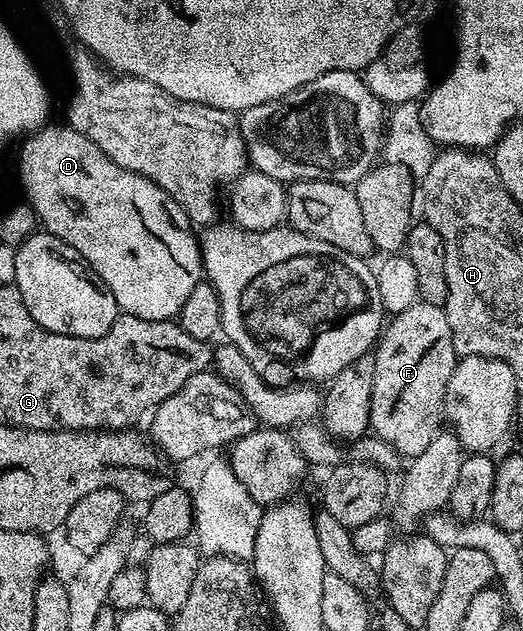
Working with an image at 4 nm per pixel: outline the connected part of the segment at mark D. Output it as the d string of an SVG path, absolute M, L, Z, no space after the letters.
M49 123L43 128L36 129L24 142L25 144L20 148L20 184L24 187L23 199L36 212L37 221L42 225L43 231L66 242L74 250L78 250L78 254L96 271L100 281L110 290L110 294L114 294L116 307L121 313L147 320L172 320L179 317L186 298L190 298L190 290L194 290L194 286L202 278L204 261L200 251L200 240L192 233L193 225L187 214L178 206L178 202L171 200L153 180L118 166L110 157L102 154L102 150L98 150L98 146L90 142L90 138L78 134L78 130L74 130L67 123Z

